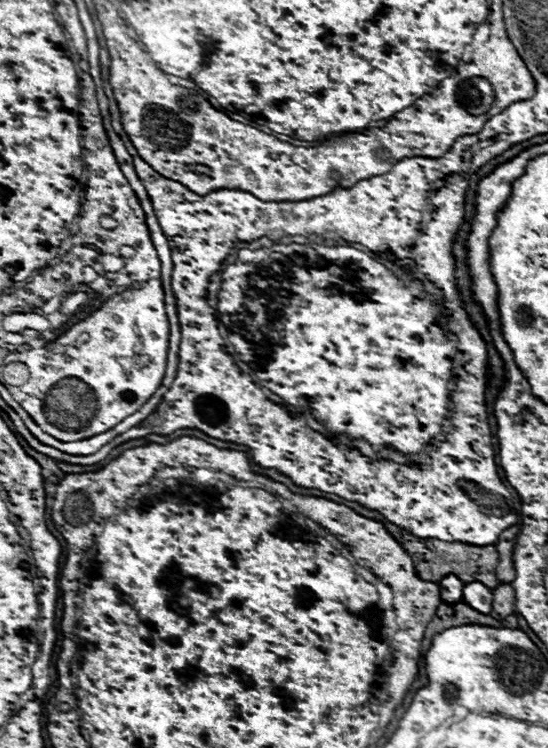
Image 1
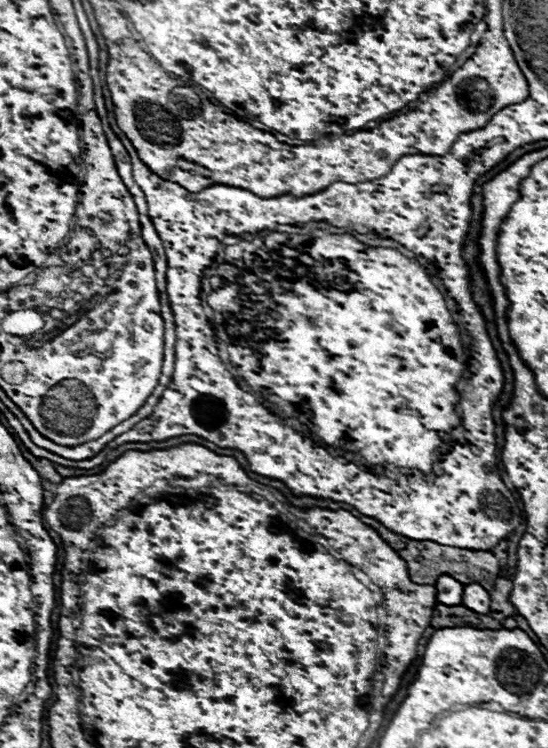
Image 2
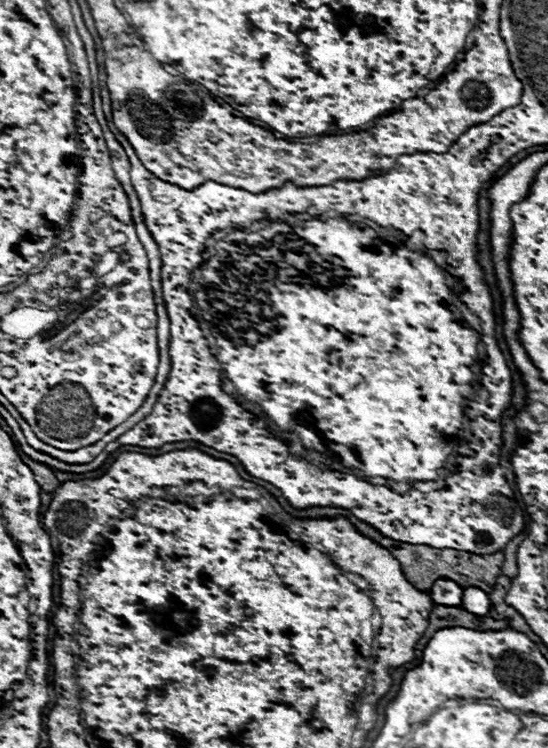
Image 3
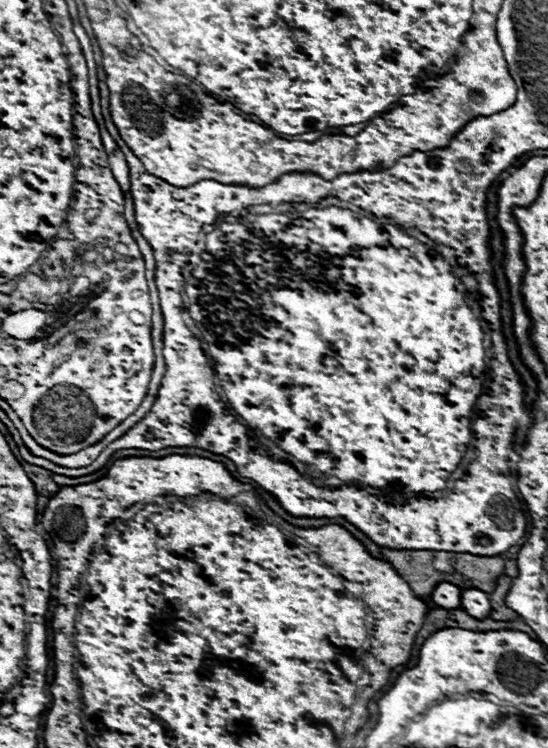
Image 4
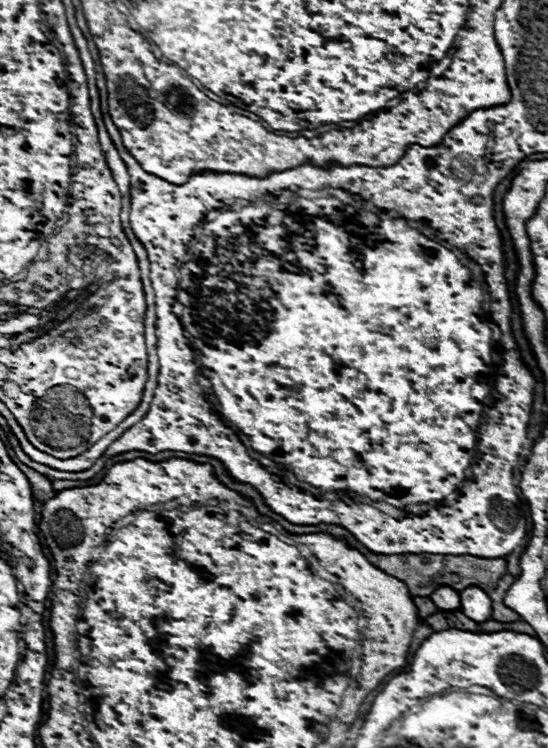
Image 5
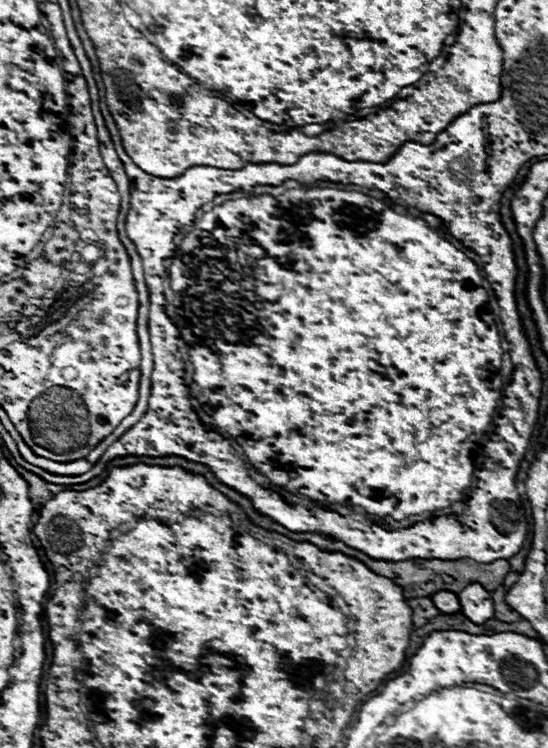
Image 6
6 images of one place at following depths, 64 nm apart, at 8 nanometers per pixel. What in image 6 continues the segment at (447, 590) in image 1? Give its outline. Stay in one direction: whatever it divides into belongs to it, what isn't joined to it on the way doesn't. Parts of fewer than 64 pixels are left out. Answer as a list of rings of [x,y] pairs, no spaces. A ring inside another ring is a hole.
[[[438,592],[432,596],[434,606],[442,612],[442,614],[450,614],[450,612],[460,612],[460,600],[458,596],[450,594],[450,592]]]

